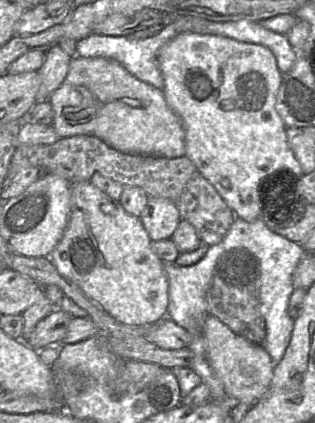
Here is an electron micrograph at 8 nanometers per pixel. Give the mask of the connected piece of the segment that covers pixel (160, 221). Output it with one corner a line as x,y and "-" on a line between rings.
149,197
140,219
152,241
171,239
182,217
176,202

